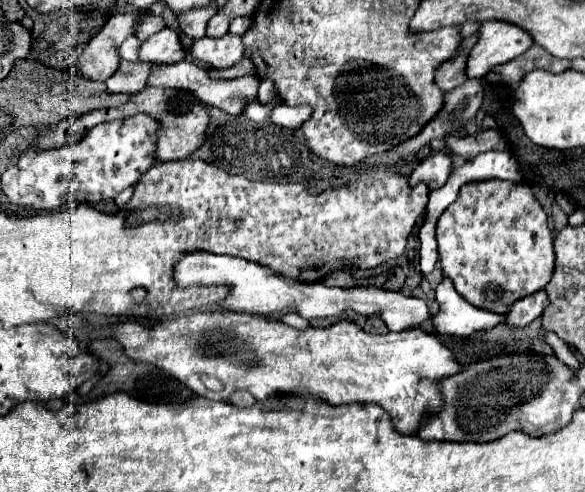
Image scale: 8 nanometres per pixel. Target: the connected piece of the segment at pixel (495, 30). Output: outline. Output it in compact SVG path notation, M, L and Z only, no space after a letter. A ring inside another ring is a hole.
M484 21L480 39L468 57L468 79L484 77L492 67L508 63L534 45L534 39L522 27L508 21Z

